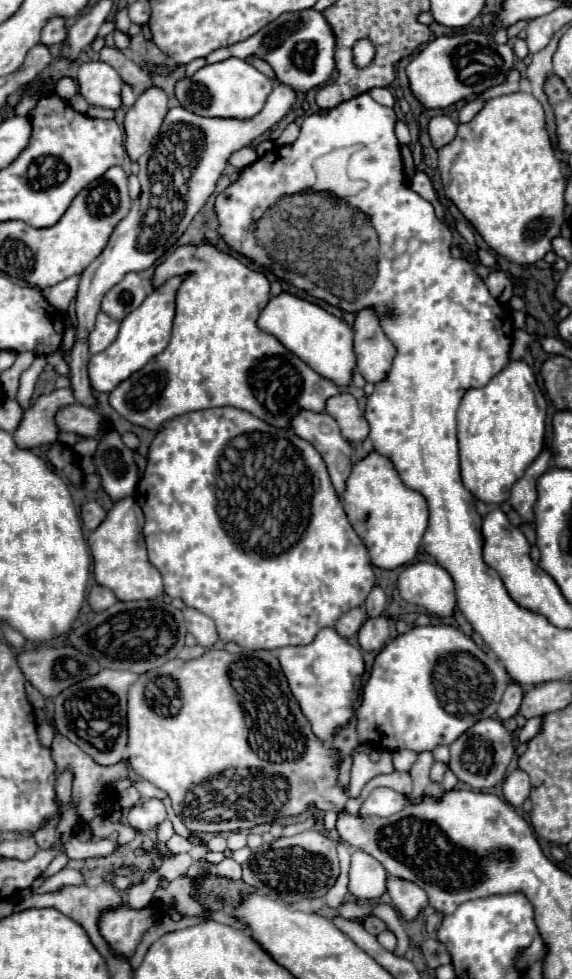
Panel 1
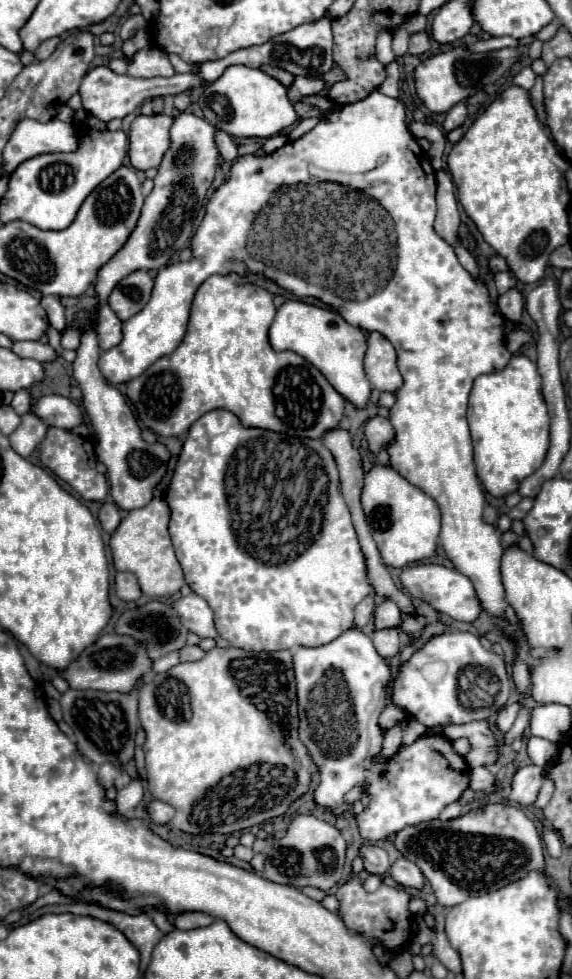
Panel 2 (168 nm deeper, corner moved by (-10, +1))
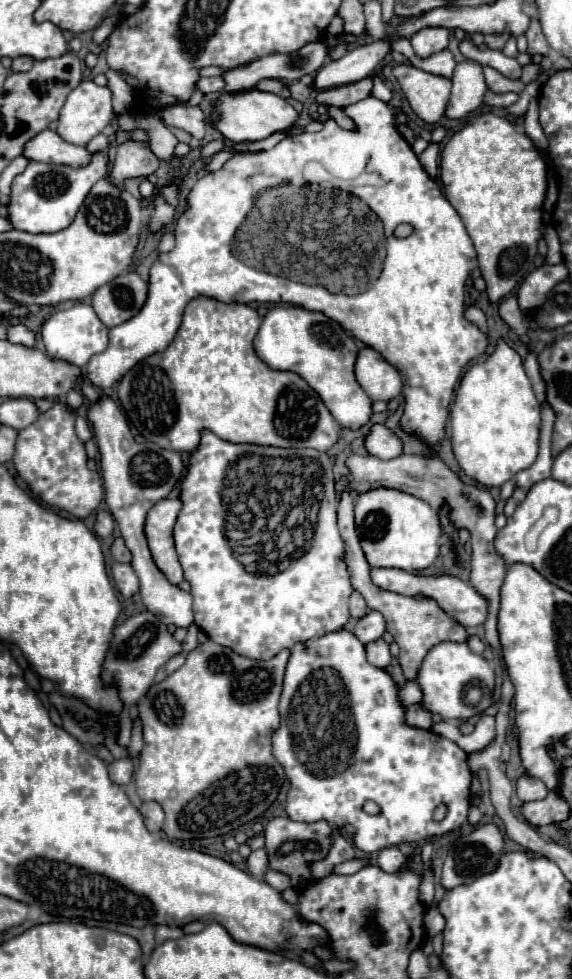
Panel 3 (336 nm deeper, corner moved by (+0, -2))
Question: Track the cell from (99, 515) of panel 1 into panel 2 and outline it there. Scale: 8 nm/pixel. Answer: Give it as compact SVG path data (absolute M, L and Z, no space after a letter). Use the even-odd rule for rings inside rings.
M105 502L103 506L101 506L101 510L99 510L99 522L101 522L101 528L105 530L105 532L113 532L117 526L119 526L119 522L121 522L121 512L119 512L119 506L117 504L113 504L113 502Z

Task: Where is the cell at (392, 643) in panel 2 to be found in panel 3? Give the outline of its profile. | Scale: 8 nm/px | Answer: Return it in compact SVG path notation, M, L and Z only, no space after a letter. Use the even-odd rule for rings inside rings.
M379 639L379 641L373 641L373 643L367 643L365 645L367 649L367 661L379 669L385 669L389 663L391 663L391 653L389 653L389 645Z

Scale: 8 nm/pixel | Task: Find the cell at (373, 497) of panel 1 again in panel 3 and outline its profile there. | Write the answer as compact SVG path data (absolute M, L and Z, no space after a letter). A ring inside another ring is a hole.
M381 487L359 495L355 501L355 525L363 553L373 567L395 567L415 573L427 569L439 555L443 537L439 513L423 499L403 495L403 491Z

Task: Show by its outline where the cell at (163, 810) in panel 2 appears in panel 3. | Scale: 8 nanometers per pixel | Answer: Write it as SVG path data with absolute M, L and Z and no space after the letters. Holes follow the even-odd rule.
M143 803L141 805L141 815L145 819L145 825L151 833L157 833L163 829L163 819L165 819L165 813L161 809L159 803Z

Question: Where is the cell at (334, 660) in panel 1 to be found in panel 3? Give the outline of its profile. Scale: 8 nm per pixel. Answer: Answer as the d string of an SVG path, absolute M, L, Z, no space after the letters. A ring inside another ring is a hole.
M339 629L297 643L291 649L279 703L281 727L273 735L273 755L289 779L285 811L291 821L327 821L335 831L353 825L357 829L355 847L365 853L423 841L435 835L439 837L467 821L473 779L467 765L467 753L457 743L451 743L433 731L409 727L405 723L407 707L399 701L399 689L401 687L387 671L367 663L365 647L351 631ZM365 801L375 801L381 807L381 815L367 815L363 811ZM439 803L447 805L447 817L441 823L435 823L433 809Z

